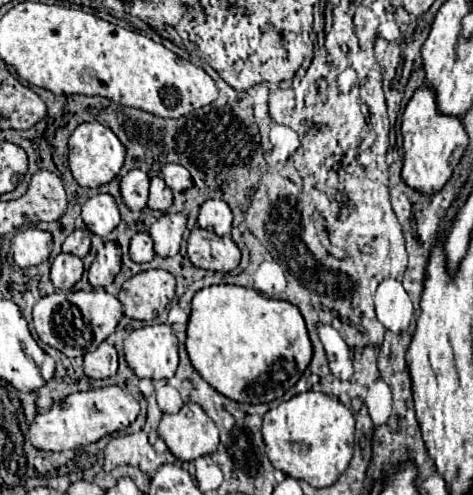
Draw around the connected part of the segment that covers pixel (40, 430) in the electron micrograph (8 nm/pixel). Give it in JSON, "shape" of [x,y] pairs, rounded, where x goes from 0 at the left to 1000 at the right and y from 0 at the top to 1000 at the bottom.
{"shape":[[[226,778],[214,786],[188,786],[175,794],[142,798],[133,810],[112,814],[104,830],[78,834],[61,859],[61,891],[74,907],[91,911],[142,911],[167,899],[188,899],[214,883],[268,867],[294,838],[294,814],[247,778]]]}

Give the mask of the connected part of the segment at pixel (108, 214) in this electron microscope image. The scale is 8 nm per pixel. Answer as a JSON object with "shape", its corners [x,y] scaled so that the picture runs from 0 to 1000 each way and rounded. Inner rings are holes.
{"shape":[[[209,390],[209,394],[188,398],[175,414],[171,438],[184,463],[209,479],[230,475],[256,446],[252,418],[230,390]]]}

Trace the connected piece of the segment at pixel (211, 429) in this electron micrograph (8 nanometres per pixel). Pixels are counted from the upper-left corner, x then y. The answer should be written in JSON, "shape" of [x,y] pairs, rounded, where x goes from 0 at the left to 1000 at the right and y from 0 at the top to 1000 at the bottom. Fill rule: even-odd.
{"shape":[[[391,814],[378,834],[345,838],[336,883],[378,931],[412,931],[425,919],[446,919],[463,899],[463,871],[446,842],[416,818]]]}

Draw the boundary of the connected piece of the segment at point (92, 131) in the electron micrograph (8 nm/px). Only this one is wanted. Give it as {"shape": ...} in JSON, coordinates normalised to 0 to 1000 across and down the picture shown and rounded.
{"shape":[[[209,244],[171,248],[146,277],[146,341],[171,378],[201,382],[230,370],[260,337],[260,321],[264,321],[260,289],[226,253]]]}

